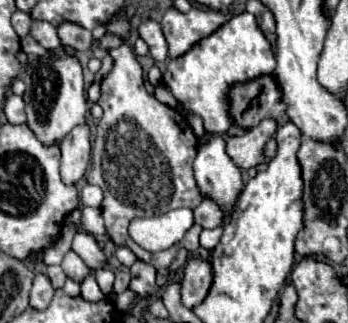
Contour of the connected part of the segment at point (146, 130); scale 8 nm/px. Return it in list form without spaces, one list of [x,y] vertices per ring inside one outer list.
[[[128,44],[110,50],[110,54],[114,58],[114,68],[102,80],[102,96],[98,104],[104,108],[104,116],[98,122],[92,148],[92,168],[86,174],[86,180],[88,184],[96,184],[104,190],[102,216],[114,244],[128,246],[140,260],[152,264],[160,274],[168,276],[168,266],[178,248],[158,254],[136,248],[136,242],[128,236],[128,224],[140,216],[164,214],[174,208],[196,208],[202,202],[204,196],[192,174],[198,138],[178,110],[158,102],[146,92],[142,66]]]

